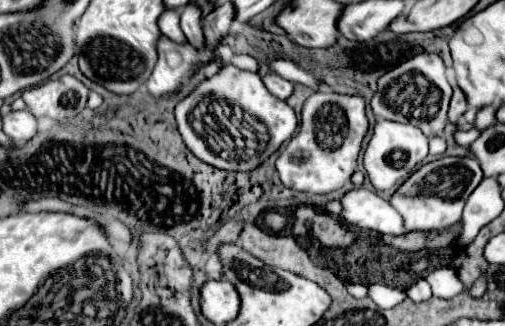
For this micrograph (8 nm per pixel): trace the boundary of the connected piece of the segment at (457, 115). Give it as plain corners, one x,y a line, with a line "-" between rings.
452,84
452,88
454,88
454,94
452,94
452,100
450,100
448,118
450,118
452,124
456,124
456,122
462,118
462,114
466,112
466,96
464,96
464,92
458,88
458,84

